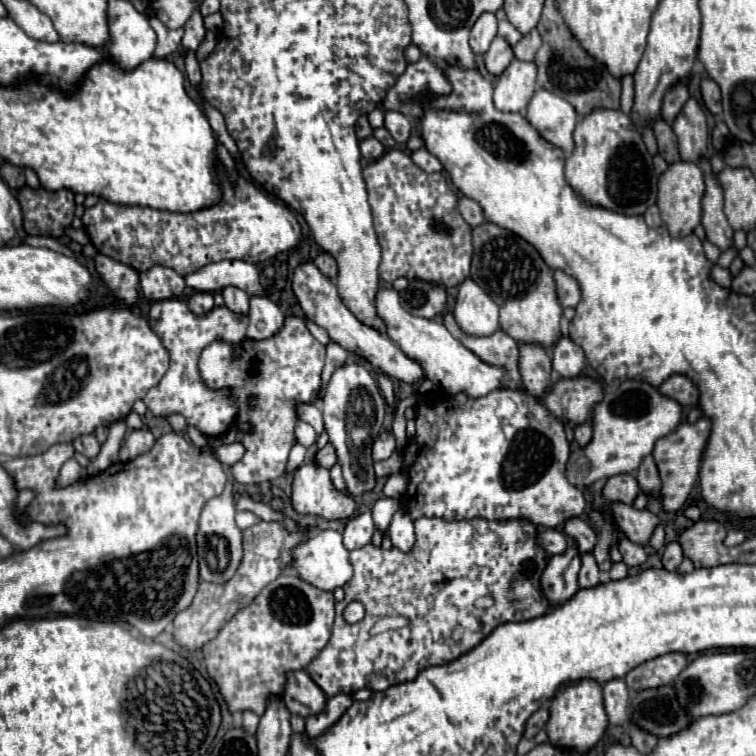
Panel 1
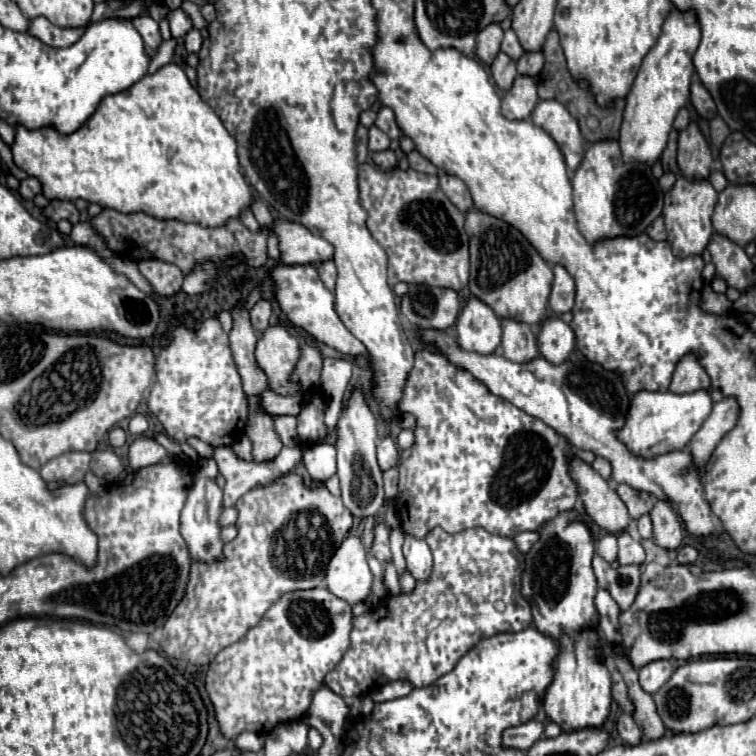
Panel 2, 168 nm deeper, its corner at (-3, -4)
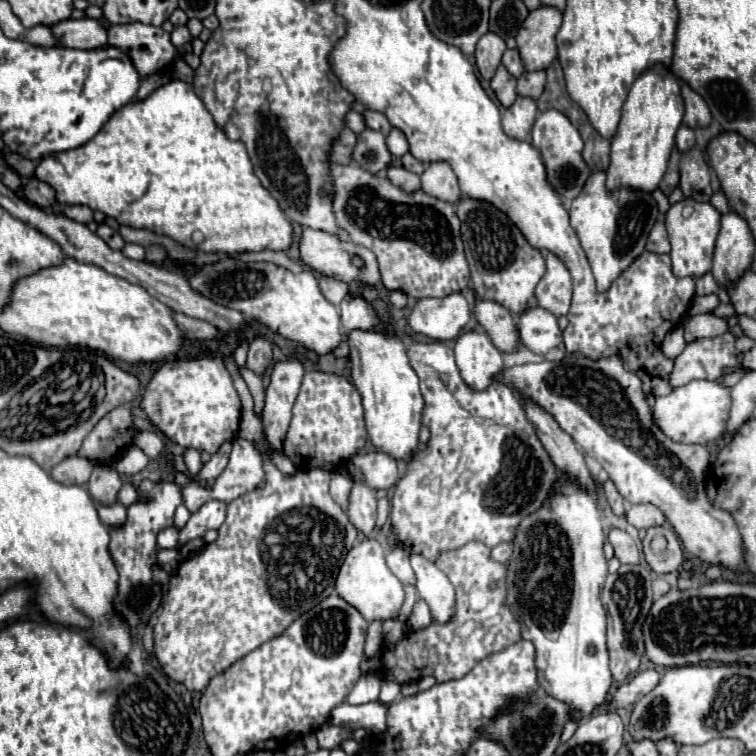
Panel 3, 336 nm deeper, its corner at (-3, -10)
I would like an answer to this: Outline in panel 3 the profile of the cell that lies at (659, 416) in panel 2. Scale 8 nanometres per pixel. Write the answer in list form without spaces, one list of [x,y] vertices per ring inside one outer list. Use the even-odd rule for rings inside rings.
[[[693,380],[681,388],[673,388],[671,394],[663,398],[655,398],[651,404],[653,420],[657,428],[663,430],[667,438],[681,444],[709,444],[717,440],[725,428],[725,420],[729,414],[729,388],[719,382]]]

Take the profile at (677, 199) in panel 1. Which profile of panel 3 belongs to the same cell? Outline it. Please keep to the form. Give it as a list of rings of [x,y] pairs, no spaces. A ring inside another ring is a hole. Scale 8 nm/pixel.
[[[685,198],[667,210],[665,226],[667,226],[669,240],[671,240],[669,256],[673,262],[673,272],[677,276],[699,278],[711,270],[715,238],[719,232],[719,220],[721,220],[721,214],[717,212],[717,208],[711,202],[695,202],[691,198]]]

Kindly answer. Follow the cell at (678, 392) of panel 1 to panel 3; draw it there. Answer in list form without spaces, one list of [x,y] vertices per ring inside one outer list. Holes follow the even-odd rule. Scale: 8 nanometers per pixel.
[[[725,334],[713,340],[697,340],[685,346],[685,350],[675,358],[675,368],[671,372],[669,384],[673,388],[685,386],[691,380],[719,380],[723,368],[739,366],[741,352],[735,348],[735,336]]]

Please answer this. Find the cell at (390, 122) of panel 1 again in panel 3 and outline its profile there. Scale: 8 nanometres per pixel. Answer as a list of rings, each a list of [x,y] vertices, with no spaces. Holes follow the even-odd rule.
[[[367,110],[365,112],[365,122],[367,122],[367,126],[369,128],[373,128],[373,130],[377,130],[377,132],[381,132],[381,134],[389,134],[391,132],[391,124],[389,124],[389,120],[387,120],[387,116],[383,114],[383,112],[375,112],[375,110]]]

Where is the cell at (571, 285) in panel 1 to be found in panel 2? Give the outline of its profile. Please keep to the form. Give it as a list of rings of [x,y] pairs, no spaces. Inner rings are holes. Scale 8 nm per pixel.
[[[561,264],[553,266],[553,274],[555,274],[555,278],[553,278],[553,284],[551,284],[549,308],[555,314],[563,314],[563,312],[569,312],[573,308],[575,282],[573,282],[571,274]]]

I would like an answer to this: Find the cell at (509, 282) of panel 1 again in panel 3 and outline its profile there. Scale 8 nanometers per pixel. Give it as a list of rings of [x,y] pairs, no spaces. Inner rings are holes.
[[[463,196],[461,204],[457,204],[457,216],[461,220],[461,234],[475,300],[497,302],[513,316],[523,314],[529,308],[529,300],[533,300],[535,288],[545,274],[545,260],[541,252],[535,250],[523,238],[519,228],[489,202],[469,200]]]

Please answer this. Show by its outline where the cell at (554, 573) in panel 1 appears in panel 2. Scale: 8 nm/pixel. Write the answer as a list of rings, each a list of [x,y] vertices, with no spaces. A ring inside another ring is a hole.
[[[577,508],[565,510],[553,518],[553,522],[545,522],[541,530],[535,530],[539,540],[533,544],[533,550],[525,554],[525,568],[521,574],[521,596],[537,608],[543,616],[543,622],[535,622],[539,632],[557,640],[559,654],[553,660],[553,680],[545,690],[543,708],[549,720],[557,722],[565,732],[585,728],[585,726],[603,726],[605,718],[609,716],[611,708],[611,676],[605,666],[605,646],[599,634],[597,622],[597,608],[595,608],[595,594],[597,594],[597,578],[593,574],[593,554],[595,554],[595,540],[589,526],[583,522],[581,512]]]

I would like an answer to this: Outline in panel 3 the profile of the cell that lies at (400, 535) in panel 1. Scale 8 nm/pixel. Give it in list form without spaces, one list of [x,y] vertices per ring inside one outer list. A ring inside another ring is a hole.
[[[411,554],[411,568],[417,576],[417,594],[423,598],[437,622],[445,624],[453,616],[455,592],[449,578],[435,566],[435,562],[423,558],[421,554]]]

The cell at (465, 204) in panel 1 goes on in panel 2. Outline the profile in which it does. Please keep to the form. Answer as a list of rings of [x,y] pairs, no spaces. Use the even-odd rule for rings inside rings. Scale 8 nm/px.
[[[439,174],[439,182],[441,182],[441,190],[445,192],[445,196],[461,210],[461,212],[467,212],[473,208],[473,200],[471,200],[471,194],[467,190],[467,186],[457,178],[457,176],[451,176],[451,174]]]

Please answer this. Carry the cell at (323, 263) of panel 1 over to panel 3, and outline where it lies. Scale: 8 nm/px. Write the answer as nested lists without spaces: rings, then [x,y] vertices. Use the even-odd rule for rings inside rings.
[[[321,276],[321,278],[319,278],[319,288],[321,288],[323,296],[325,296],[331,304],[335,304],[335,306],[339,306],[341,300],[343,300],[343,298],[347,296],[347,292],[349,292],[349,288],[347,288],[345,282],[339,282],[339,280],[329,278],[329,276]]]

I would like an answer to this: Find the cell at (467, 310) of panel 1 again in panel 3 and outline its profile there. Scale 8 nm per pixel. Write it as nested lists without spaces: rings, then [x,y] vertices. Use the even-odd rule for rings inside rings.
[[[481,330],[463,332],[455,344],[455,362],[461,378],[475,390],[485,390],[503,370],[503,356]]]

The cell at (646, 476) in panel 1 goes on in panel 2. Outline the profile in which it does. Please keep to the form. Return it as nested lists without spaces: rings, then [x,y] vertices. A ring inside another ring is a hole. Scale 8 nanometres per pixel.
[[[659,500],[655,508],[651,510],[651,522],[653,522],[653,542],[663,550],[679,550],[683,540],[681,520],[673,512],[671,504],[665,500]]]

